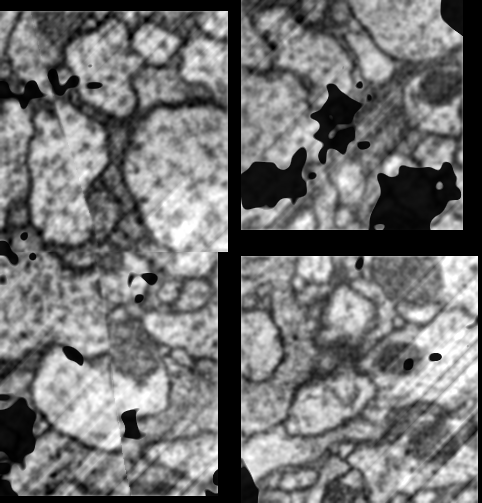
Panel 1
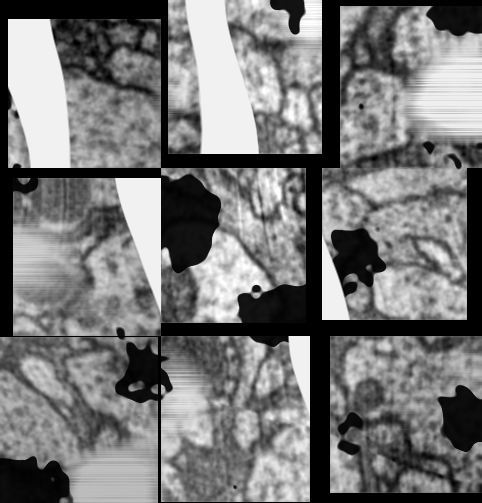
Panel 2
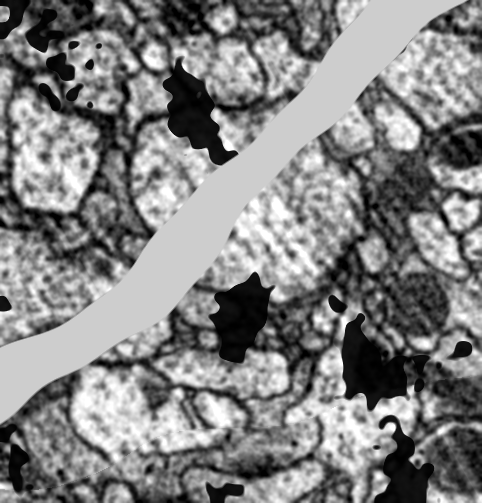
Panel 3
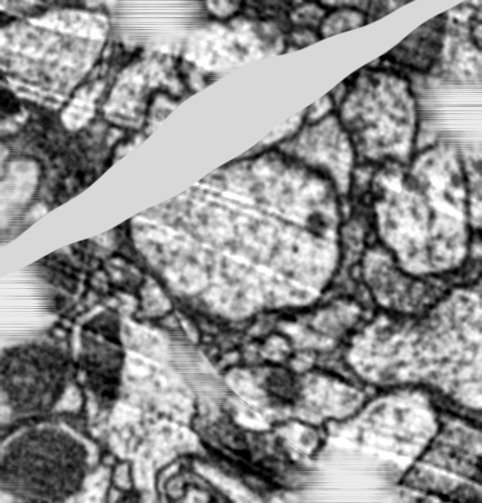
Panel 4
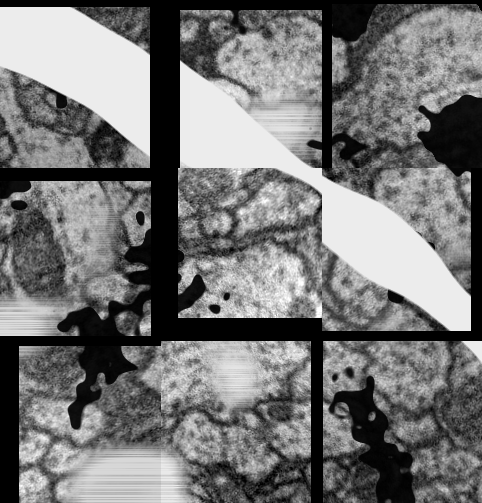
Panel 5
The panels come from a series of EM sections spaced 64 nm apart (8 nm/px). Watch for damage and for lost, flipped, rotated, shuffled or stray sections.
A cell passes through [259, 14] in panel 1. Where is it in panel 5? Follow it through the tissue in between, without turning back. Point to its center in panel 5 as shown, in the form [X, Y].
[245, 449]

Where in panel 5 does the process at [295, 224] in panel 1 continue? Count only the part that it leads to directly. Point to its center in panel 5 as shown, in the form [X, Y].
[109, 289]

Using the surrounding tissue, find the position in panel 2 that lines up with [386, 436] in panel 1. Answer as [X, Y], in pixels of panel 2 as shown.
[95, 209]

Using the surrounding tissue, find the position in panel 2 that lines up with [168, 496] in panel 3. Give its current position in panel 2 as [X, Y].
[223, 181]

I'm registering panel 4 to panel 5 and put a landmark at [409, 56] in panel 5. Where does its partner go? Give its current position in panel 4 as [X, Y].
[481, 384]

